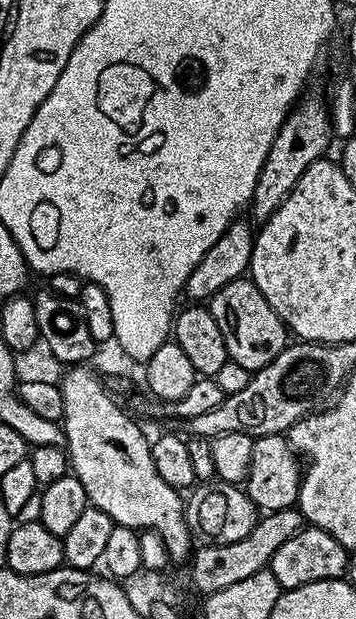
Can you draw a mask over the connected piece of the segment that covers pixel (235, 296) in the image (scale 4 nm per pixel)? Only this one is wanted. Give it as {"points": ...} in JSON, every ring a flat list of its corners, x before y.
{"points":[[244,277,229,281,225,289,211,296,209,306,213,321,221,328,221,337,225,337,227,358,232,364,244,367,247,373,254,373,269,365,289,345,289,332,283,318,265,301,261,289]]}

